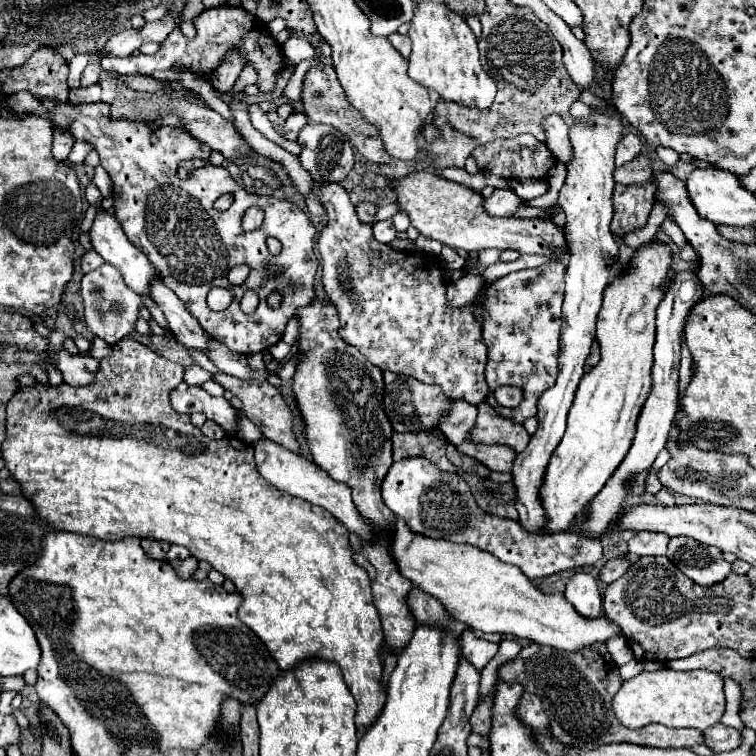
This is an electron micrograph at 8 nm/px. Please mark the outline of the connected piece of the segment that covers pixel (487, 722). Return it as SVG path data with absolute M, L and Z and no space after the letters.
M493 693L487 699L481 699L471 715L471 729L479 735L489 735L491 729L491 705L493 705Z

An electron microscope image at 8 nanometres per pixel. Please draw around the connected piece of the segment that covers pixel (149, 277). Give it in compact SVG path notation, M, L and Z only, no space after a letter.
M93 183L87 185L87 189L85 189L85 197L87 197L89 205L97 205L97 215L95 215L95 221L93 221L91 231L89 231L89 239L91 239L93 249L103 257L105 263L109 263L109 265L113 265L115 269L121 271L125 283L127 283L135 293L149 295L149 285L151 285L153 279L157 279L157 269L149 263L149 259L145 257L145 253L141 253L133 243L129 243L129 239L125 237L125 233L123 233L119 221L117 221L113 215L109 215L107 211L101 209L101 201L103 201L103 197L101 197L99 189L97 189Z

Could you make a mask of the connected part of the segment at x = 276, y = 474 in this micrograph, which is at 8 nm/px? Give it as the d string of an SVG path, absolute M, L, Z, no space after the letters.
M265 437L251 443L251 447L255 449L255 461L257 461L257 469L259 469L261 477L265 477L271 485L275 485L277 489L281 489L289 495L301 497L313 505L327 509L335 519L339 519L351 533L355 533L359 537L373 537L375 535L375 529L369 523L365 523L361 519L361 515L357 513L357 509L351 501L351 489L345 483L337 483L321 467L317 467L313 461L309 461L303 455L293 453L293 451L265 439Z

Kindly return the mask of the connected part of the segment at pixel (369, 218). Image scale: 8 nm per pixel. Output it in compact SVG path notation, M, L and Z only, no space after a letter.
M361 201L361 203L355 205L355 209L357 209L357 215L359 215L361 221L365 221L365 223L373 223L373 221L375 221L375 219L373 219L373 215L375 215L375 205L373 205L373 203Z

